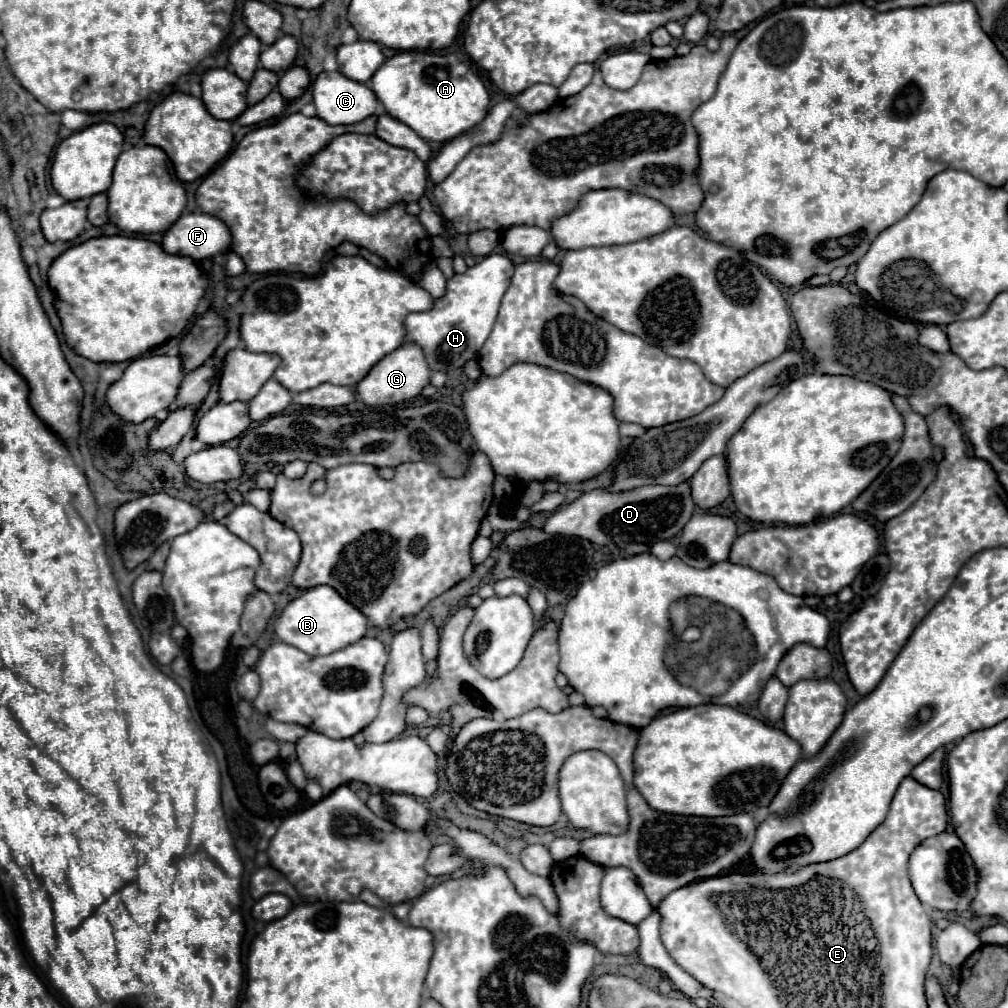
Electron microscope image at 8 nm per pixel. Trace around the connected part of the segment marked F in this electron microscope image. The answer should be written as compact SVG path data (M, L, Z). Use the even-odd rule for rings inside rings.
M201 211L183 213L165 233L161 247L171 255L185 255L195 261L213 257L229 247L229 229L217 217Z

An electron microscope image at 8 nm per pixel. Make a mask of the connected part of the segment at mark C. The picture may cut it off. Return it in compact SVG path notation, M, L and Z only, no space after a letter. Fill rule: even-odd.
M323 71L323 73L317 75L317 79L313 81L313 103L315 103L315 109L317 109L317 117L327 121L329 125L359 123L359 121L371 117L379 109L377 97L371 91L371 87L357 83L353 79L347 79L339 71L333 71L333 73Z

